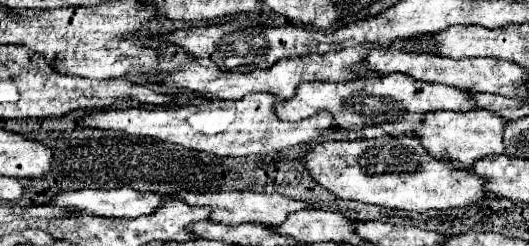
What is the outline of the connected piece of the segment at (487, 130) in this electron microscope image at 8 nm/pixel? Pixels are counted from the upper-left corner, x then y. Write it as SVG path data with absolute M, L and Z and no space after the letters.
M483 109L459 113L459 111L435 111L423 115L423 125L413 131L413 137L421 139L421 145L427 153L431 153L435 159L447 159L447 161L459 161L463 167L473 165L473 161L503 153L503 133L505 119L493 117L493 113L485 113Z

